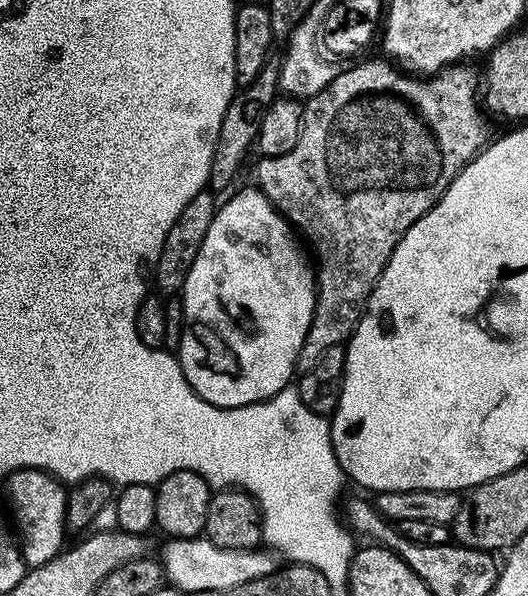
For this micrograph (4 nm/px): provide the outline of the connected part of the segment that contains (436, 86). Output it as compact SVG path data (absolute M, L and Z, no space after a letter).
M385 61L345 67L337 78L304 102L299 143L287 155L258 160L256 184L261 192L294 230L305 232L317 252L315 315L297 356L298 374L311 371L323 351L345 345L353 336L371 291L399 239L445 194L462 167L491 140L489 125L481 118L479 73L472 69L472 64L447 65L441 72L422 79Z

